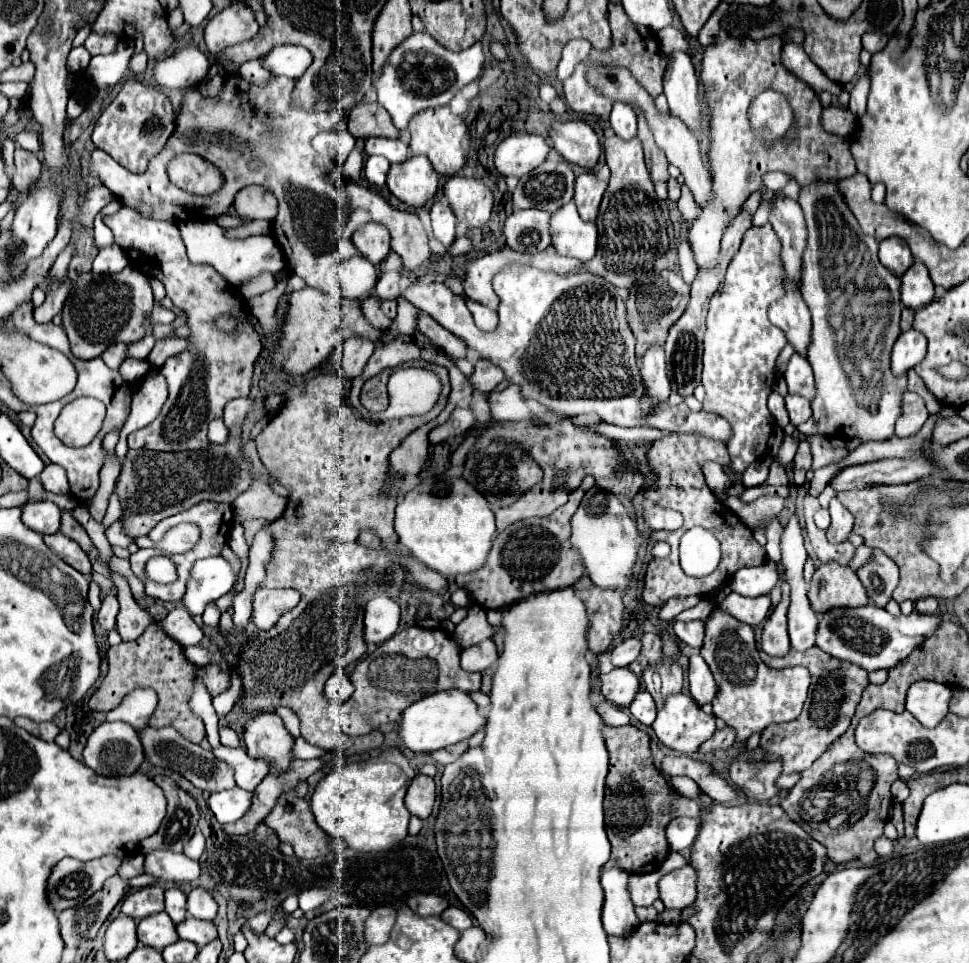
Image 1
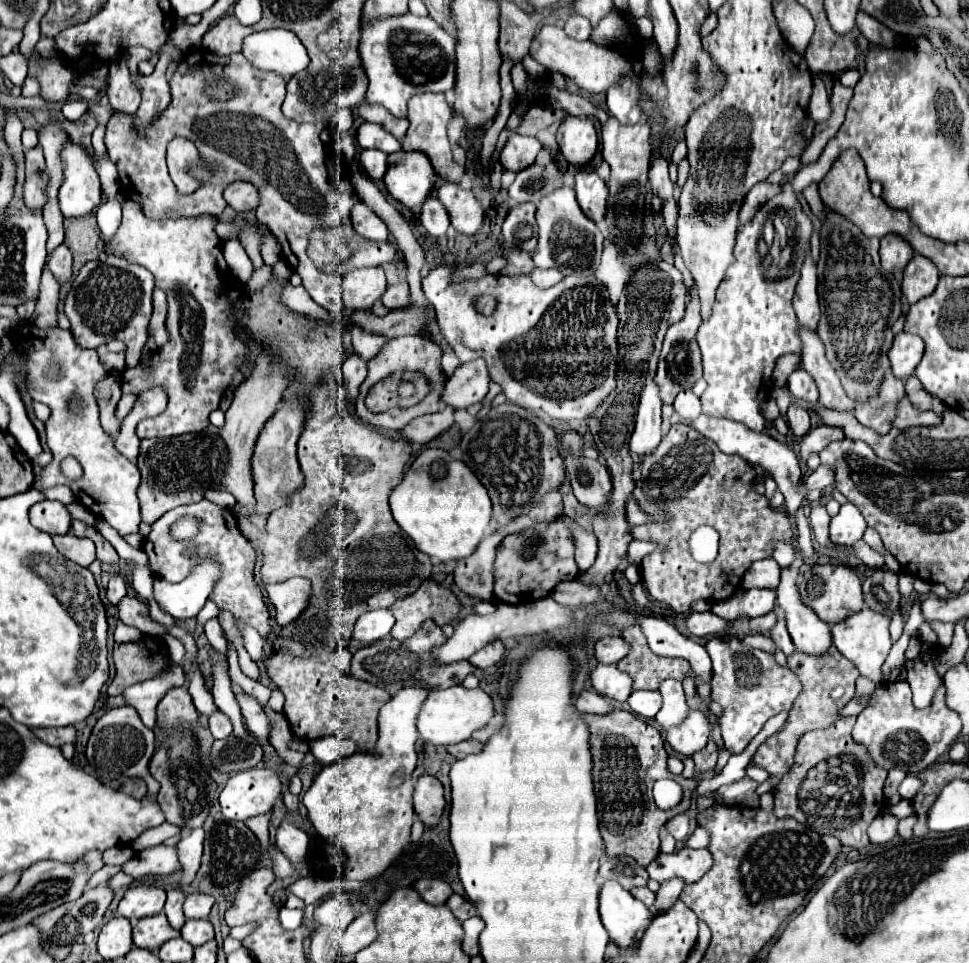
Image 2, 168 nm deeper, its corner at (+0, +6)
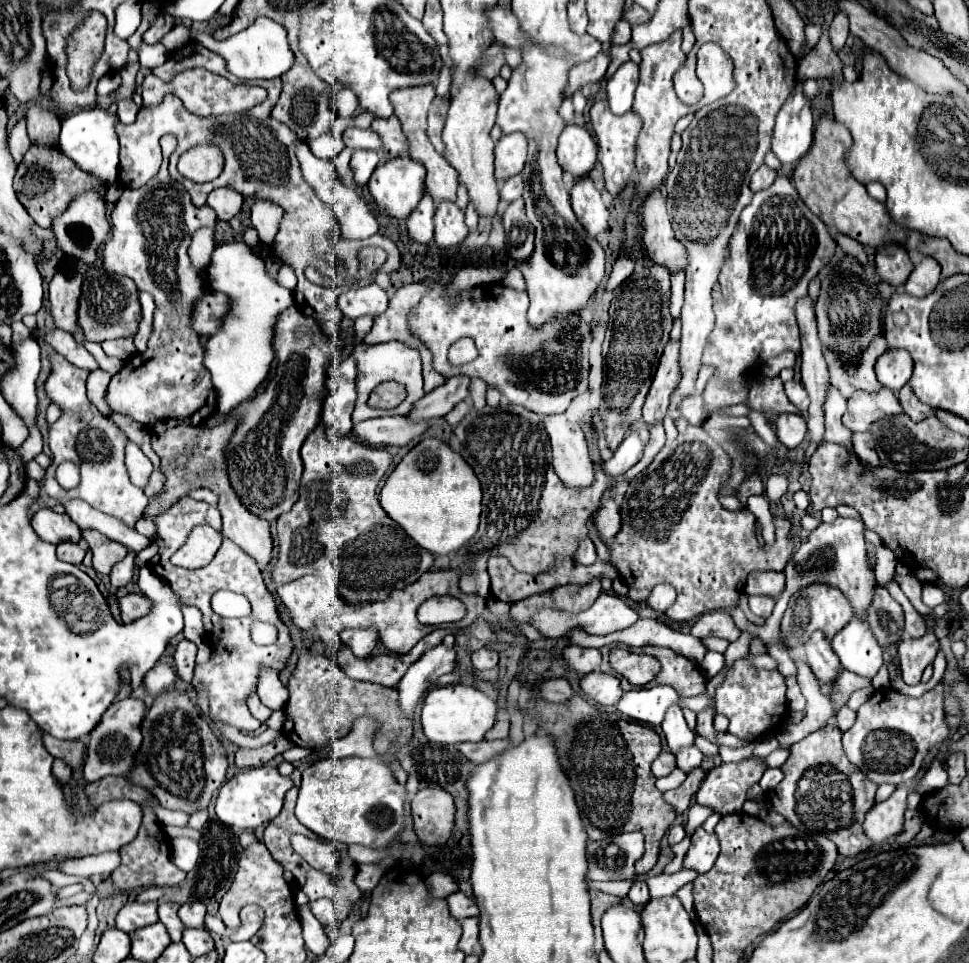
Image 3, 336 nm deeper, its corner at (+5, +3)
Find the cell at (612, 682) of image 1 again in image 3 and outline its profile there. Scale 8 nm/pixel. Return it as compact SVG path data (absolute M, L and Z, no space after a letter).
M591 671L581 679L581 689L585 691L585 695L589 695L595 703L609 707L609 705L617 705L623 689L621 683L615 675L607 675L601 671Z

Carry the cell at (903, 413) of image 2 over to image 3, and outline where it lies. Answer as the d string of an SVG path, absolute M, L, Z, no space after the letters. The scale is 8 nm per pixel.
M883 389L881 393L853 393L853 397L849 397L847 413L843 415L843 425L849 431L867 431L873 421L901 413L901 403L889 389Z

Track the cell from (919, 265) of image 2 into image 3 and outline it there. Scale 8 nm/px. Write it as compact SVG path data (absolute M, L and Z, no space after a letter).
M923 257L915 265L915 269L909 275L909 279L905 281L903 289L905 289L905 293L909 293L913 297L925 297L941 281L939 275L941 275L941 267L937 265L937 261L933 261L933 257Z

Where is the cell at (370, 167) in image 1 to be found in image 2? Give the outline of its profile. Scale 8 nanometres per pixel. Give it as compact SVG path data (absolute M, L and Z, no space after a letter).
M362 150L360 152L360 166L364 168L368 178L380 180L386 172L386 154L380 150Z

